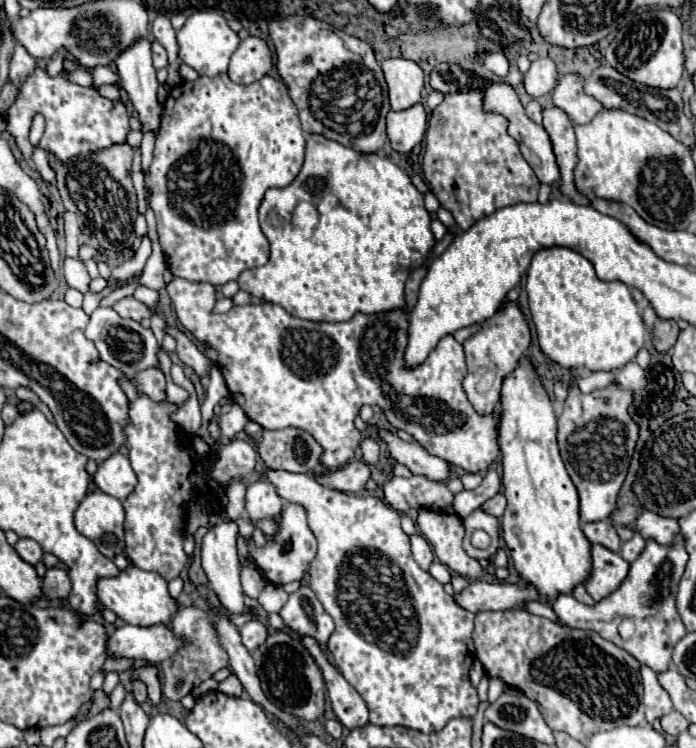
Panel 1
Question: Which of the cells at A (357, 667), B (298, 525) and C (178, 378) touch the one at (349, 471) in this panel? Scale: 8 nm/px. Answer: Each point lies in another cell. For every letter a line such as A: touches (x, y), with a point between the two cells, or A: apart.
A: touches (336, 489)
B: apart
C: apart

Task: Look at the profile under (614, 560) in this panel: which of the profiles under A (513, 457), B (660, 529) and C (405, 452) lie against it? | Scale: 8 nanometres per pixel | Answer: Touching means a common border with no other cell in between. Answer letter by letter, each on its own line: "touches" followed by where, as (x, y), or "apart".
A: touches (591, 565)
B: apart
C: apart

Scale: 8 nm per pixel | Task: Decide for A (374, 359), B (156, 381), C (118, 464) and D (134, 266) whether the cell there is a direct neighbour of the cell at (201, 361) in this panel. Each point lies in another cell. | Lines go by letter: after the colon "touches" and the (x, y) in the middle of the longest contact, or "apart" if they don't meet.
A: touches (192, 338)
B: apart
C: apart
D: apart

